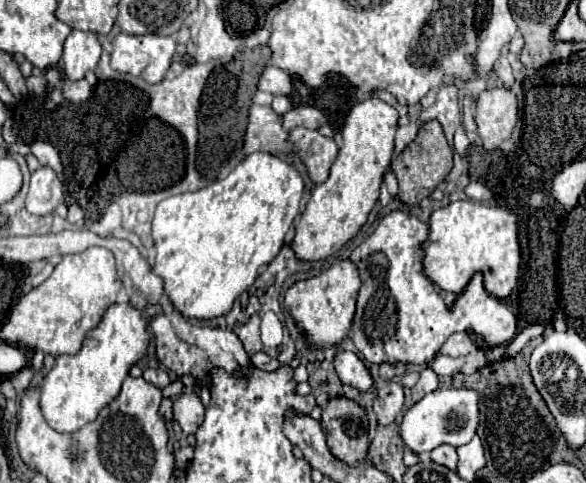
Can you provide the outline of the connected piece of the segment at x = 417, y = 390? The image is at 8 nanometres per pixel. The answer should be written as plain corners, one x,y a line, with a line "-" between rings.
424,367
420,371
420,381
412,389
412,397
414,397
414,401
420,401
426,393
430,393
434,389
438,389
438,375
430,367

